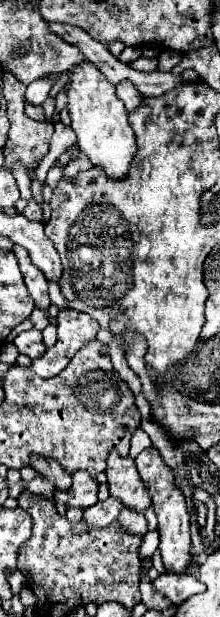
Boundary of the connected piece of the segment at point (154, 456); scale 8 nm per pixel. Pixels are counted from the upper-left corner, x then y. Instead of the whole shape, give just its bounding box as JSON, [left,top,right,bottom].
[135,446,193,574]

